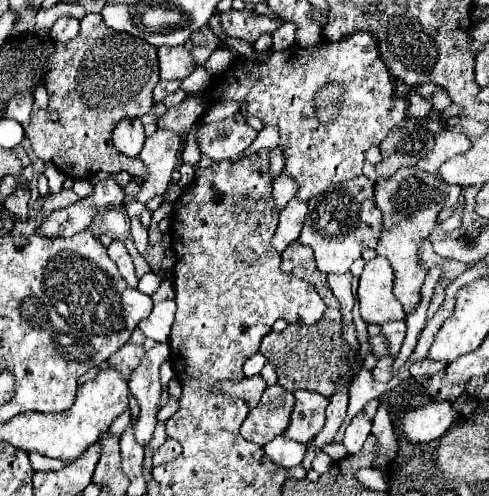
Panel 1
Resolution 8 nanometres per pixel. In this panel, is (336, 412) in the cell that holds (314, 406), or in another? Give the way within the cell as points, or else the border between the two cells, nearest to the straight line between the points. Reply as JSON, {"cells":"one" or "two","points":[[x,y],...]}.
{"cells":"two","points":[[307,445],[316,438],[317,433],[320,433],[324,427],[326,421],[325,411],[329,404],[329,397]]}

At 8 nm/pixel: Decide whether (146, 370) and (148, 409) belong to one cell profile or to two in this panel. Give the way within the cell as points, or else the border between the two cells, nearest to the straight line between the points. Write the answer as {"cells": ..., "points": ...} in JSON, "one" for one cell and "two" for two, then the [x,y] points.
{"cells":"one","points":[[146,405]]}

